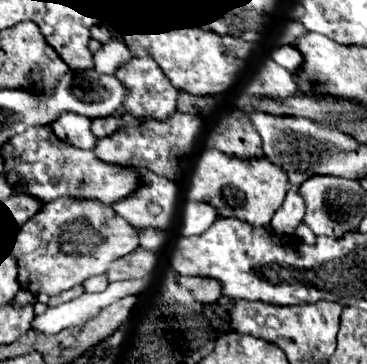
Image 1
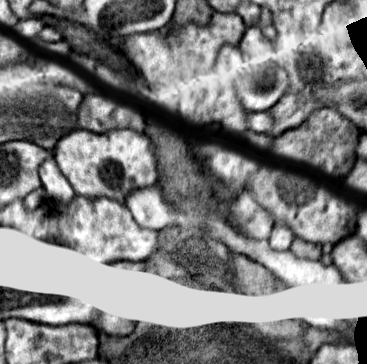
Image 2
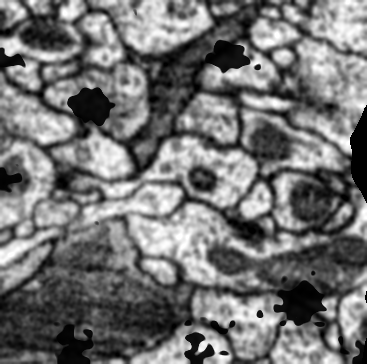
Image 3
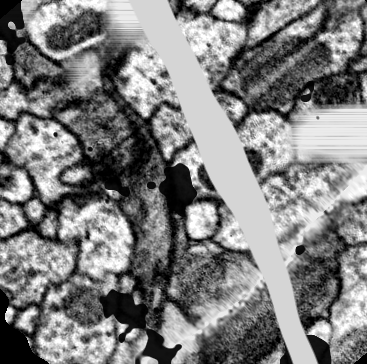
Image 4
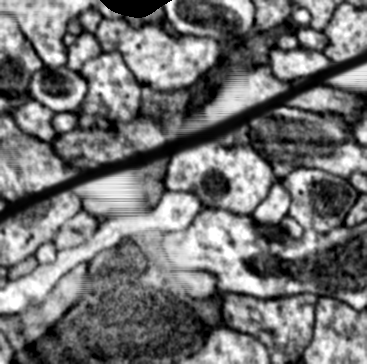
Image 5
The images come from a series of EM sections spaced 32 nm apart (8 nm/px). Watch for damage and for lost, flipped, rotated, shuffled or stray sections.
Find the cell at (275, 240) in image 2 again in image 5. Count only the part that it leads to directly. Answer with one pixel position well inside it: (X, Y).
(46, 255)

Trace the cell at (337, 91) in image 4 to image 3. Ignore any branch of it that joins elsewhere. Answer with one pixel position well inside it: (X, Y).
(302, 202)

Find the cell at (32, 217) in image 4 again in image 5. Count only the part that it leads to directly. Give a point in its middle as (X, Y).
(65, 123)

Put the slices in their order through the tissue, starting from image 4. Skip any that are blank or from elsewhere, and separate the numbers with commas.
4, 2, 5, 1, 3

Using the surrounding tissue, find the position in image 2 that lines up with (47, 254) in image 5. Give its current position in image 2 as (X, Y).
(279, 239)

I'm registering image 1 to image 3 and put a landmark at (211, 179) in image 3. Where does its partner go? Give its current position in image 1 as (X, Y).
(243, 195)

